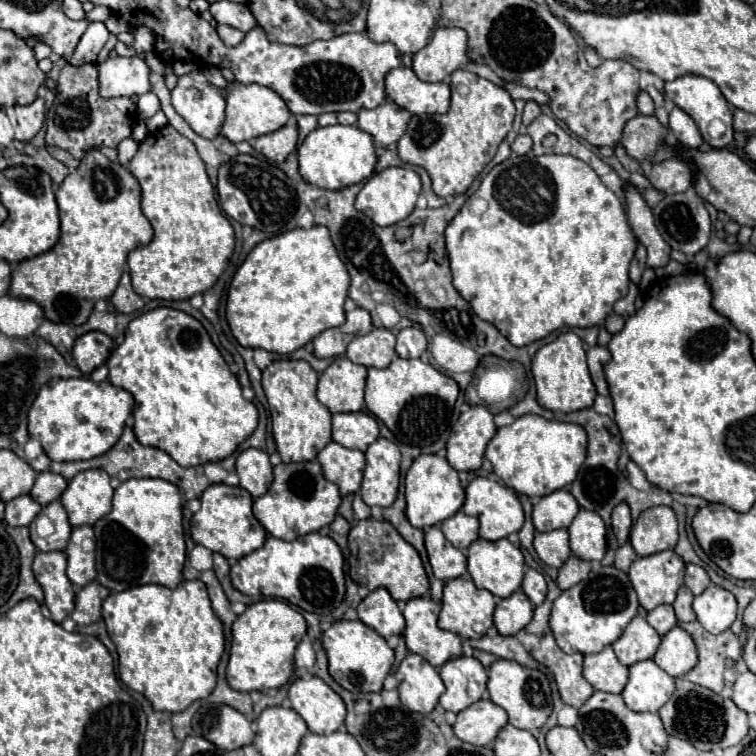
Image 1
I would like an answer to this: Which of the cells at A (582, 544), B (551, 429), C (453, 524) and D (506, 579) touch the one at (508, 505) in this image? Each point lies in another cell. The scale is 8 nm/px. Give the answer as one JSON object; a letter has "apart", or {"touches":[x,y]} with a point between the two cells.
{"A":"apart","B":{"touches":[505,484]},"C":{"touches":[476,518]},"D":{"touches":[493,540]}}

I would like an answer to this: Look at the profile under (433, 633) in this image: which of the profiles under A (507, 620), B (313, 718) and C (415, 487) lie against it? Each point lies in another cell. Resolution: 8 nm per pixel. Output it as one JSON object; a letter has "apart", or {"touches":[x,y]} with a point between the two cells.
{"A":"apart","B":"apart","C":"apart"}

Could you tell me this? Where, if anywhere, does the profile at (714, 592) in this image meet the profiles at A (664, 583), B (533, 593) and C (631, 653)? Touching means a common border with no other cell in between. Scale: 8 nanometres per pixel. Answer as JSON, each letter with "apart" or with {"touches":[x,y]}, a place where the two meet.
{"A":"apart","B":"apart","C":"apart"}

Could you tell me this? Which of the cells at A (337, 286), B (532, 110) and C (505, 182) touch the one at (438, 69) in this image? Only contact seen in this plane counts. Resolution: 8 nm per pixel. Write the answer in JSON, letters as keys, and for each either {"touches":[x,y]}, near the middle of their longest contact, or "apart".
{"A":"apart","B":"apart","C":"apart"}

